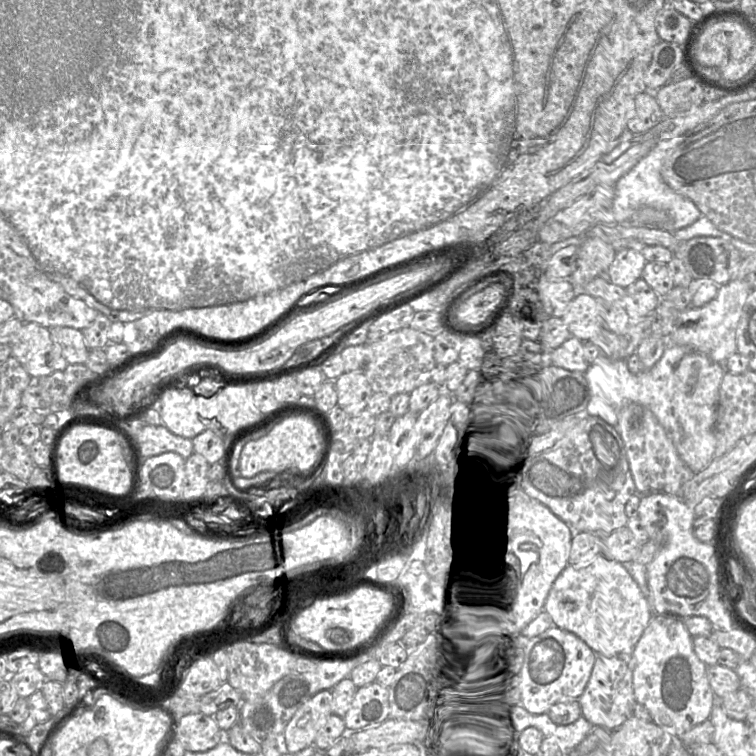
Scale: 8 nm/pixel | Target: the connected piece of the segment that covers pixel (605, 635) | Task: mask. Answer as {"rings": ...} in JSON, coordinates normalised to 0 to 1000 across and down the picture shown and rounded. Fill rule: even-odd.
{"rings":[[[790,735],[775,747],[751,747],[733,769],[720,798],[718,808],[731,821],[731,828],[757,836],[771,847],[790,866],[810,869],[821,864],[836,864],[865,811],[836,766],[825,746]]]}

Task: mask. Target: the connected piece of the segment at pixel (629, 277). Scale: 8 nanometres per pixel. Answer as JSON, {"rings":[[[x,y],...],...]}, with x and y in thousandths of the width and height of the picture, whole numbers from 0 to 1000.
{"rings":[[[821,328],[813,335],[804,369],[811,376],[828,382],[848,368],[854,347],[848,331]]]}

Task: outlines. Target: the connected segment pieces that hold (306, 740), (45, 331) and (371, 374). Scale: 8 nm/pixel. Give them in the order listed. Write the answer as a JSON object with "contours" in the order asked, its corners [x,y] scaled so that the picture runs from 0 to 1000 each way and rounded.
{"contours":[[[[427,913],[410,923],[378,959],[374,974],[382,997],[415,987],[417,978],[439,942],[438,913]]],[[[33,426],[26,440],[12,456],[15,471],[25,478],[41,499],[58,499],[77,489],[85,489],[90,483],[79,458],[69,448],[66,435],[48,426]]],[[[534,433],[516,439],[489,458],[491,475],[483,485],[481,495],[495,519],[507,519],[516,524],[542,520],[553,511],[566,507],[570,491],[577,485],[570,440]]]]}

